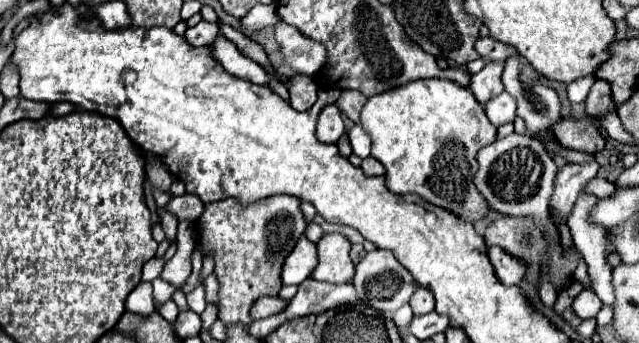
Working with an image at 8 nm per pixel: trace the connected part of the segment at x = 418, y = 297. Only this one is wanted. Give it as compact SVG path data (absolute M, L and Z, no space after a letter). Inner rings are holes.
M419 287L419 289L413 293L413 297L411 297L409 305L413 307L413 313L415 313L415 315L425 315L425 313L431 313L431 311L435 311L433 293L429 293L429 289Z

